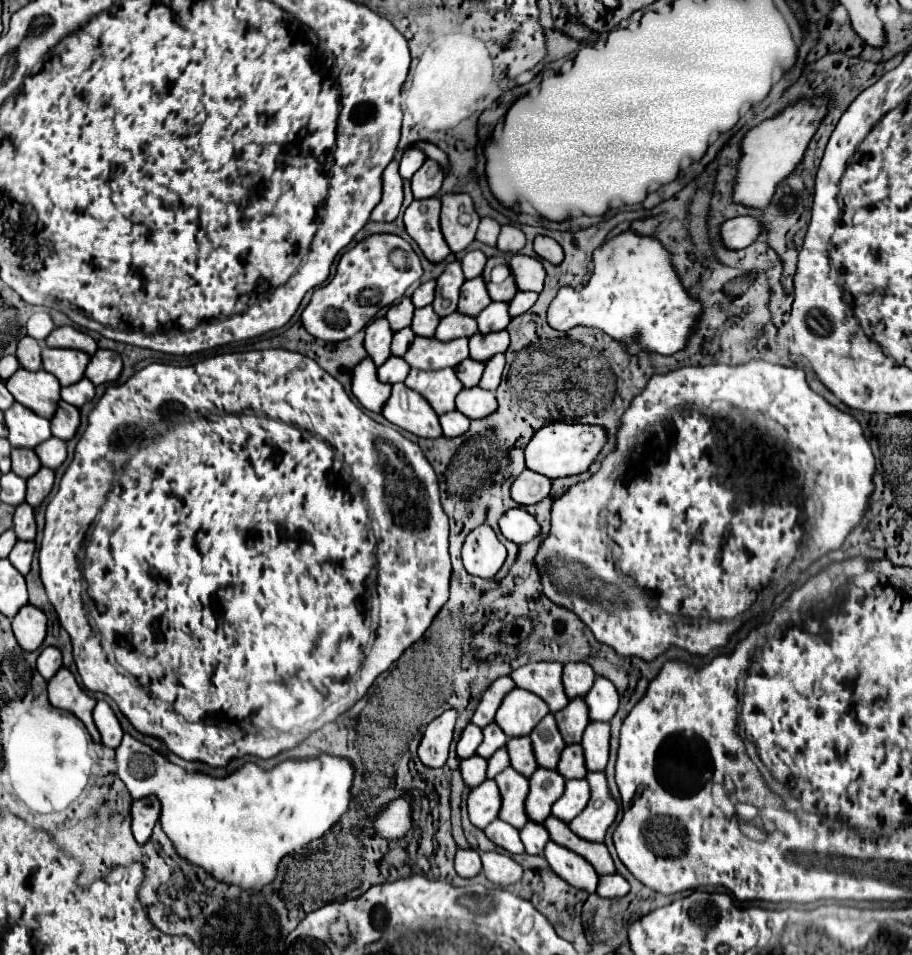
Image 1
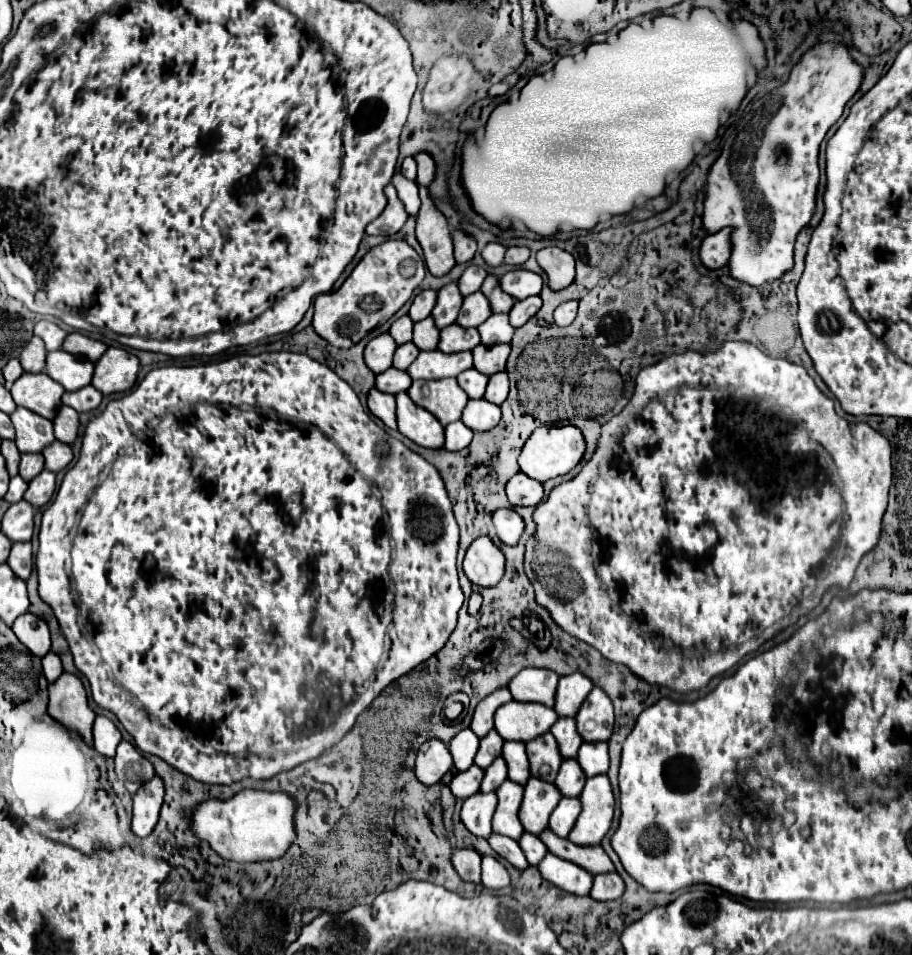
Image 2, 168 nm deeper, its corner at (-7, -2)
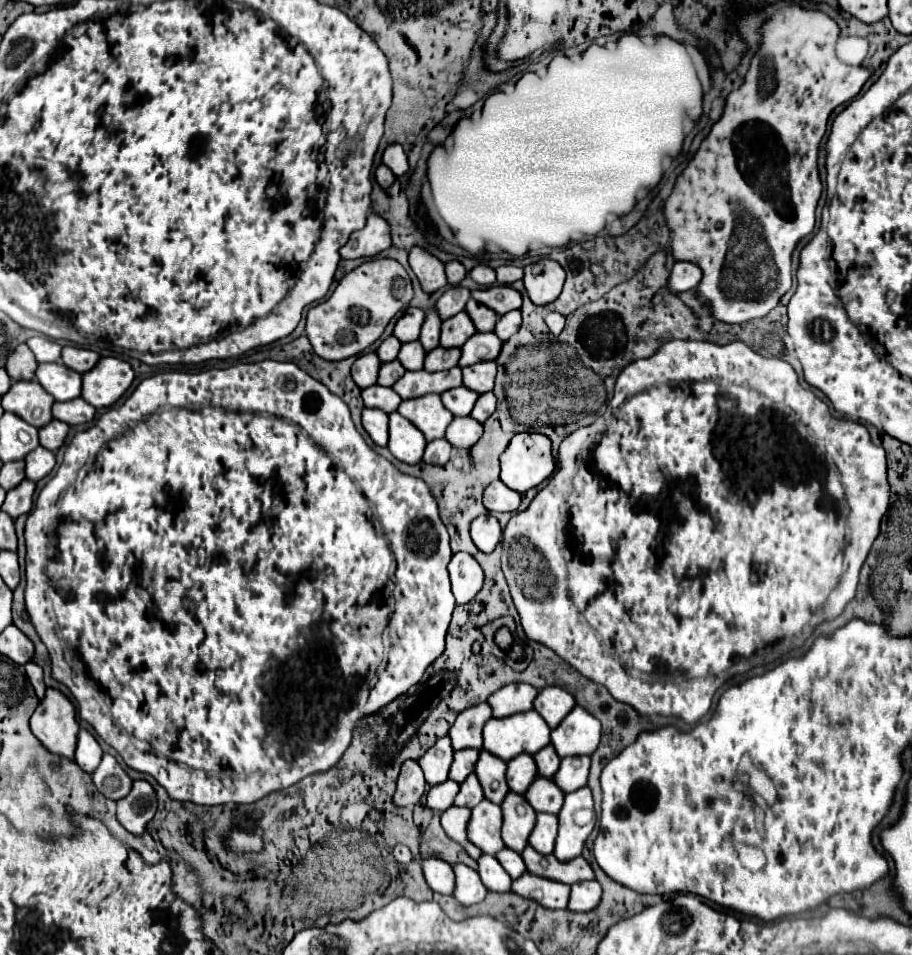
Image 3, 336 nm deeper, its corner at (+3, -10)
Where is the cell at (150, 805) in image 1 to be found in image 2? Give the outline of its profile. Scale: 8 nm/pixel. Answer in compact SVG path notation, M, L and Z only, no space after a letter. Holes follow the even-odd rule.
M153 778L151 782L145 782L139 792L133 796L133 826L131 830L139 836L145 838L153 832L157 820L159 820L159 810L163 804L163 782L161 778Z

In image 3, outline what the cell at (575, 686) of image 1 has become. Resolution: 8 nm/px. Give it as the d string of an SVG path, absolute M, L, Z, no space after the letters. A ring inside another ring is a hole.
M547 686L539 690L533 702L533 710L537 710L551 728L555 728L573 710L573 706L575 698L559 686Z

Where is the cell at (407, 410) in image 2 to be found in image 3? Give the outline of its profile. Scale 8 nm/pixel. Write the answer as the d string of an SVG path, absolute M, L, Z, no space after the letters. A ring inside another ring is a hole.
M393 412L389 414L389 452L405 462L405 464L419 464L423 458L427 442L425 436L411 424L407 422L401 414Z

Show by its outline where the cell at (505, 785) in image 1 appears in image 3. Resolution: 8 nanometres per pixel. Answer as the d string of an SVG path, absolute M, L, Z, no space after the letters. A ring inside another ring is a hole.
M487 800L477 804L471 810L467 836L483 854L497 854L505 846L501 840L501 806Z

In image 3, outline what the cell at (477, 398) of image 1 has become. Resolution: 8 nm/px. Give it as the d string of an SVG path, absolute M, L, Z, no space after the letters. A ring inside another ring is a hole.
M463 416L463 418L455 418L449 424L449 428L445 432L445 440L455 448L469 450L471 446L477 444L481 434L483 434L483 426L477 420L473 420L471 416Z

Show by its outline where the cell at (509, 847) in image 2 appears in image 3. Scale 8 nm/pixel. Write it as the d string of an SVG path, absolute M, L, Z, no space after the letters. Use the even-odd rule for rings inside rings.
M483 854L479 860L479 876L481 876L481 882L485 884L485 888L489 892L509 892L511 890L511 878L509 874L505 874L505 870L501 868L501 864L497 862L495 856L489 856L489 854Z

